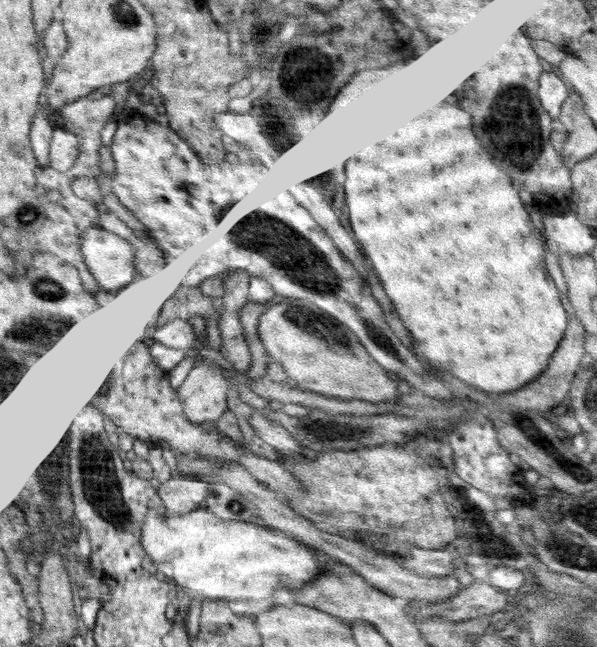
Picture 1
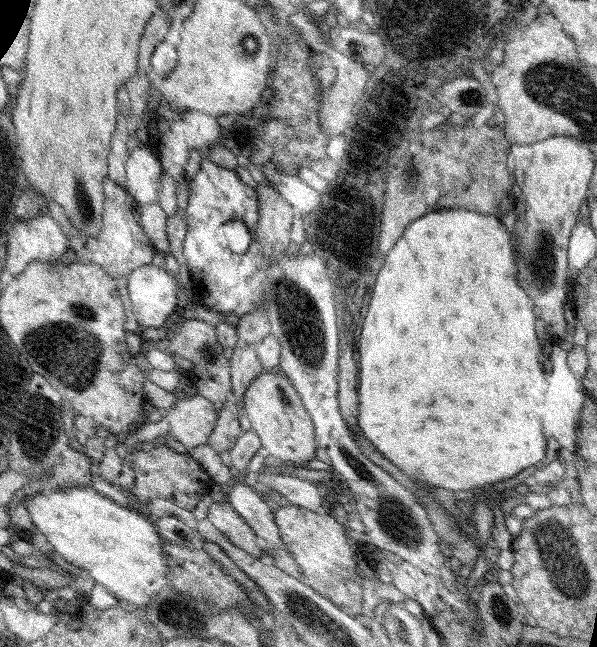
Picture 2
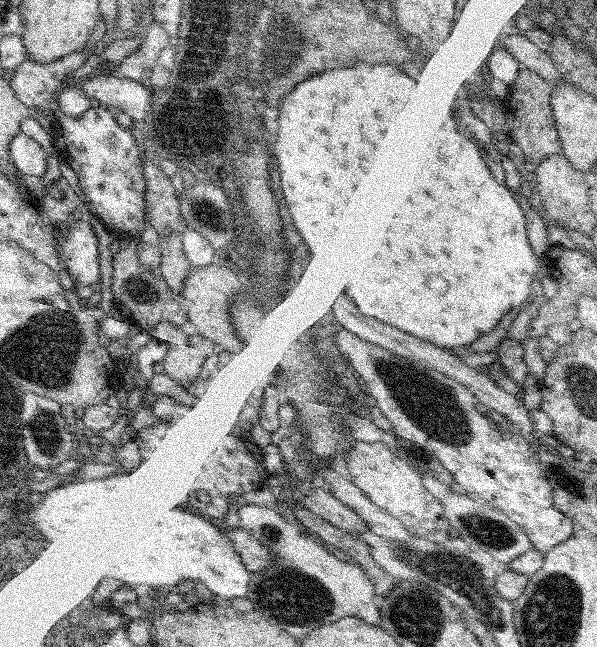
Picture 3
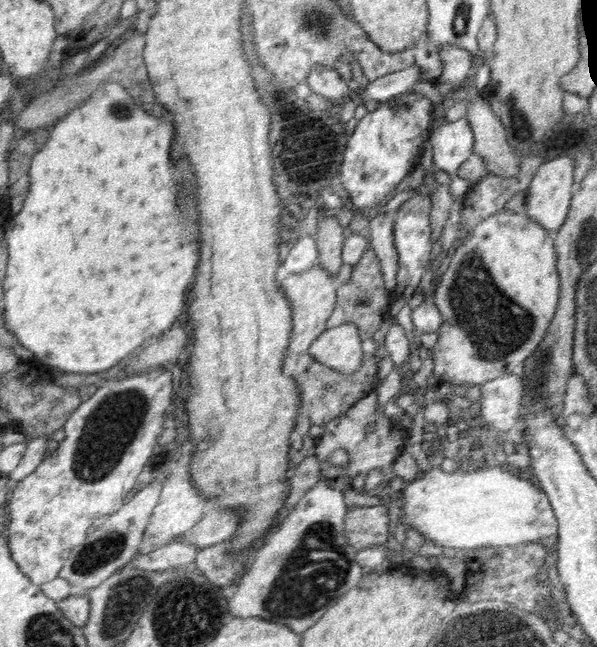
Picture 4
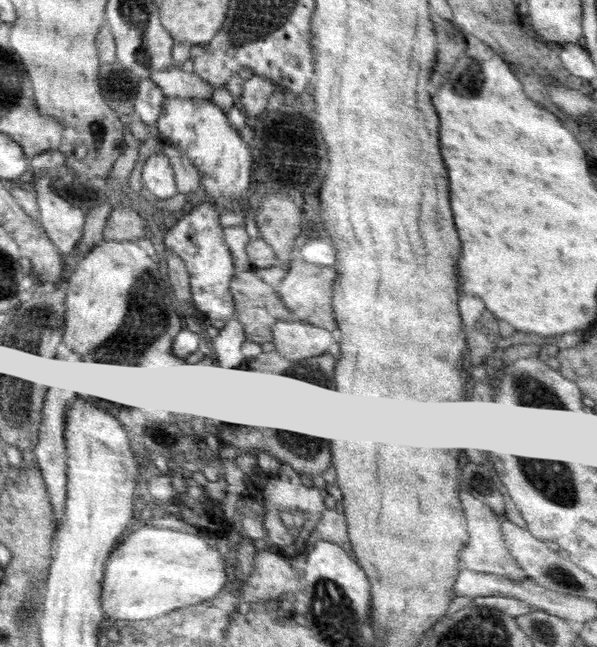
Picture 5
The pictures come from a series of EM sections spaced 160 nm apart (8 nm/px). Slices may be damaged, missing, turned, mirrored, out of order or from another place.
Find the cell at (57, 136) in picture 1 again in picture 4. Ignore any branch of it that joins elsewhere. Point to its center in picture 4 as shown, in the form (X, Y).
(452, 143)

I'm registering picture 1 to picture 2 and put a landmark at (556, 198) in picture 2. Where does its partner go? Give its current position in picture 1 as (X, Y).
(511, 58)

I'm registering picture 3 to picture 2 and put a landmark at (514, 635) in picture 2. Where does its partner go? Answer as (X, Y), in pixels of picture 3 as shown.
(564, 472)

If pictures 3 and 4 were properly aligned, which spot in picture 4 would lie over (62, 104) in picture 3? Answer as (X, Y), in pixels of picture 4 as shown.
(413, 101)

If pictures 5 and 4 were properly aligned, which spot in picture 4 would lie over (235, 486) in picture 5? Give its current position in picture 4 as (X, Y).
(411, 438)

